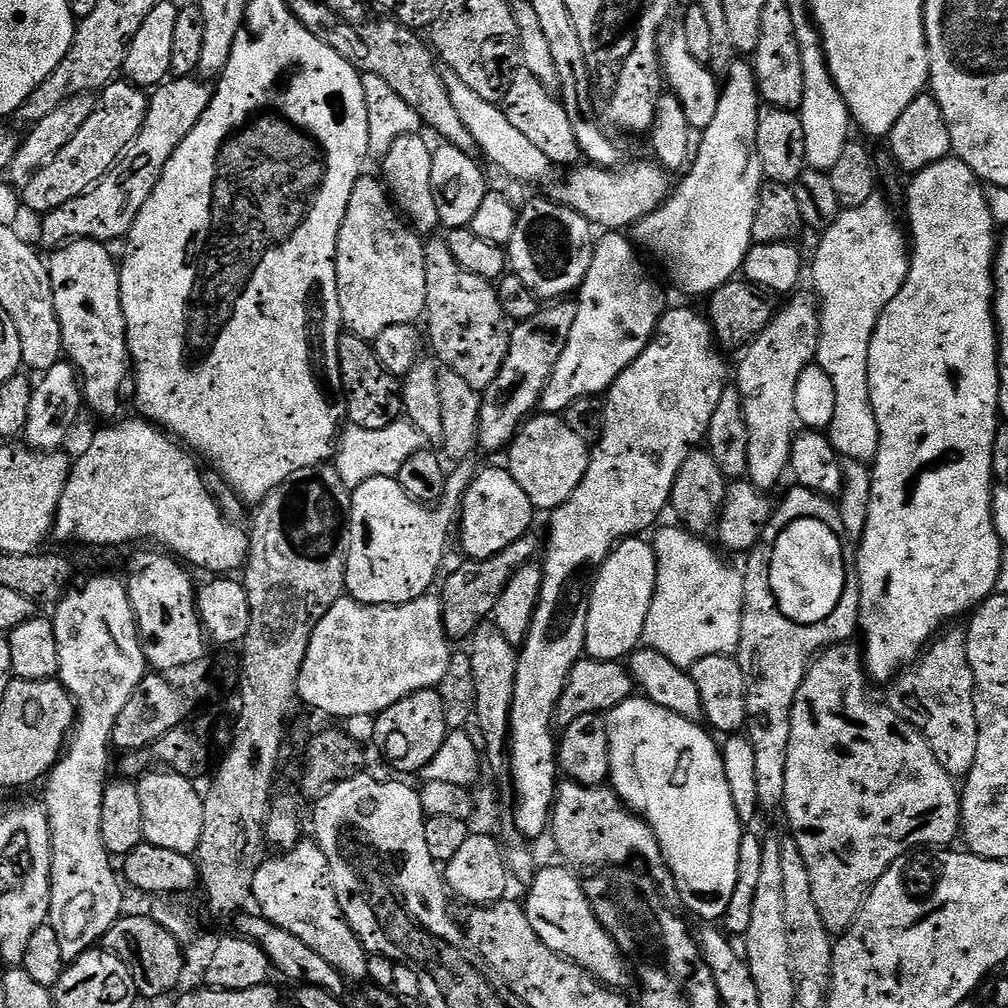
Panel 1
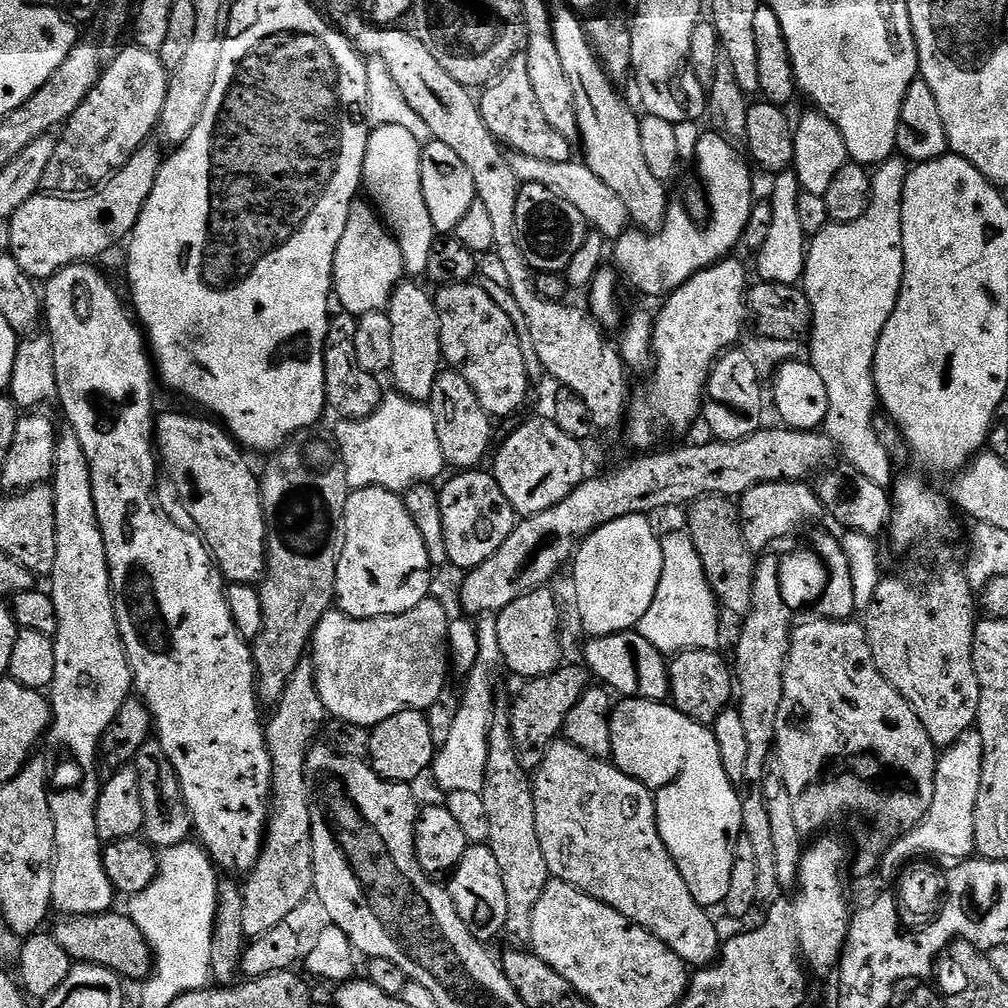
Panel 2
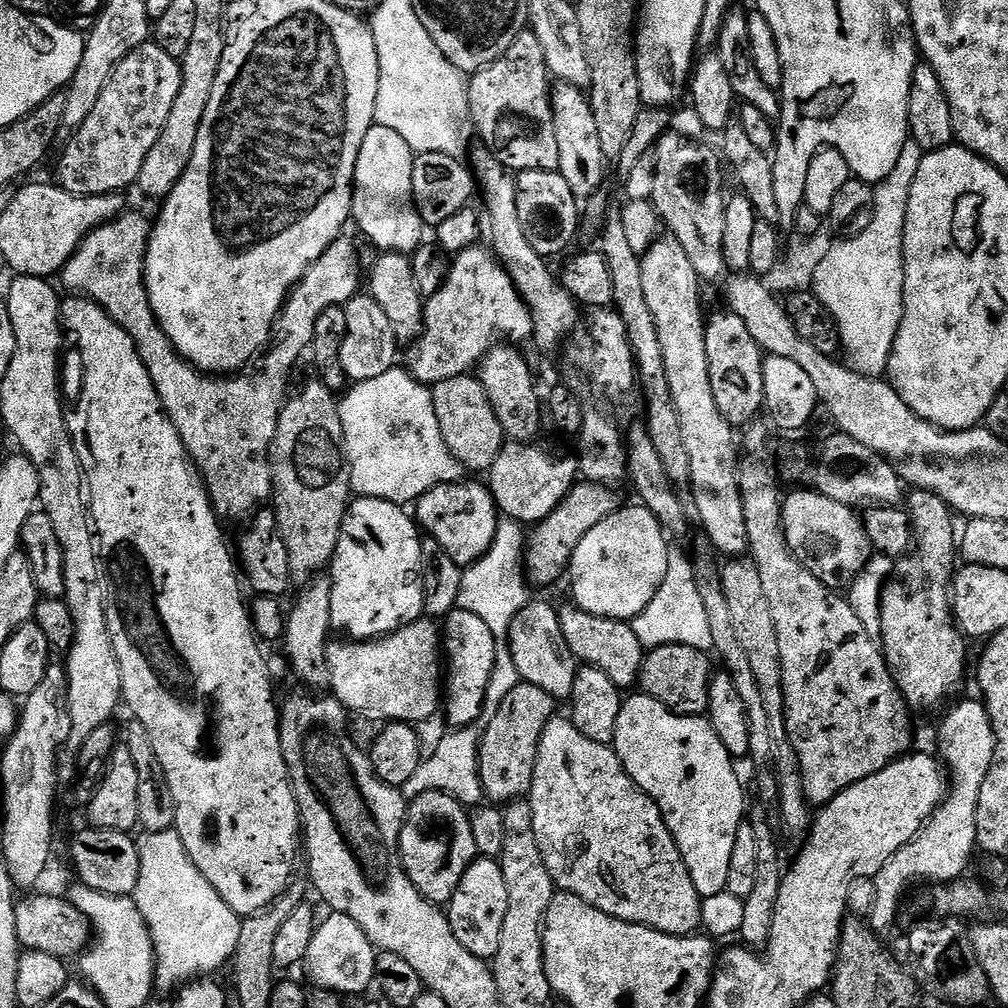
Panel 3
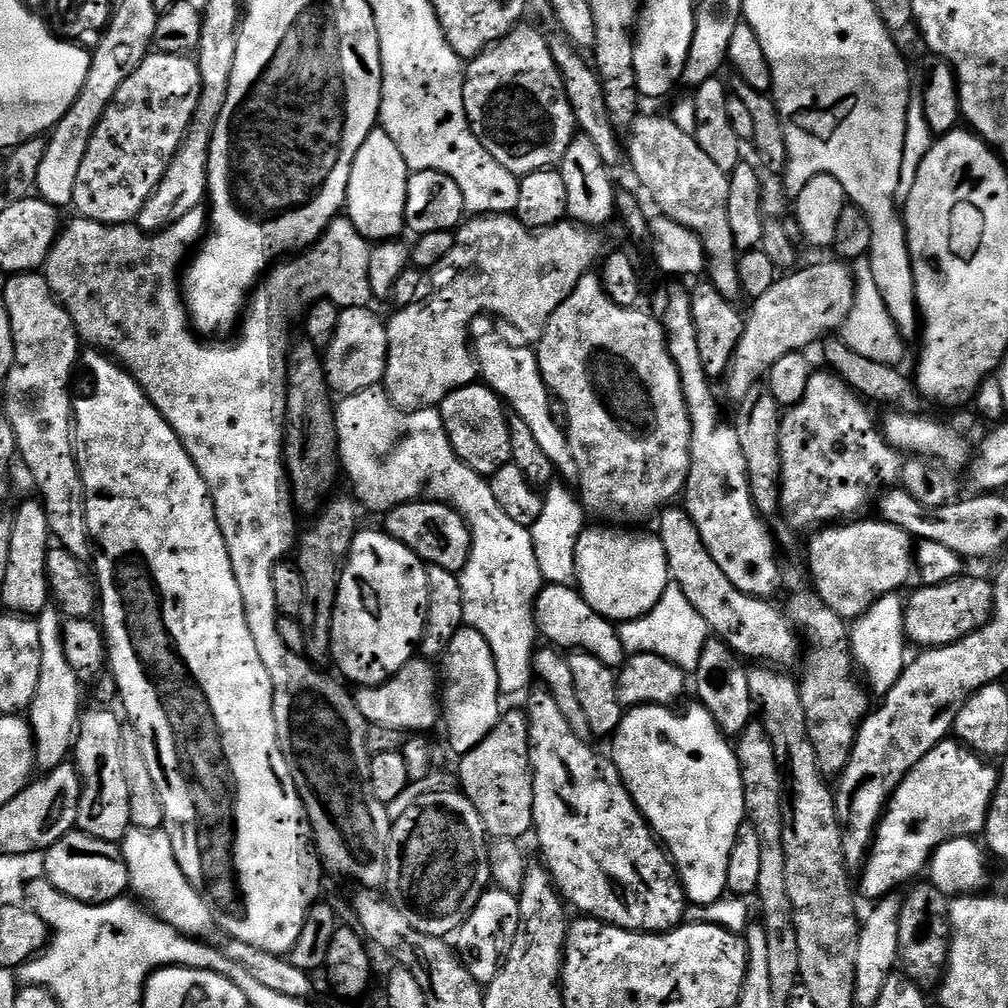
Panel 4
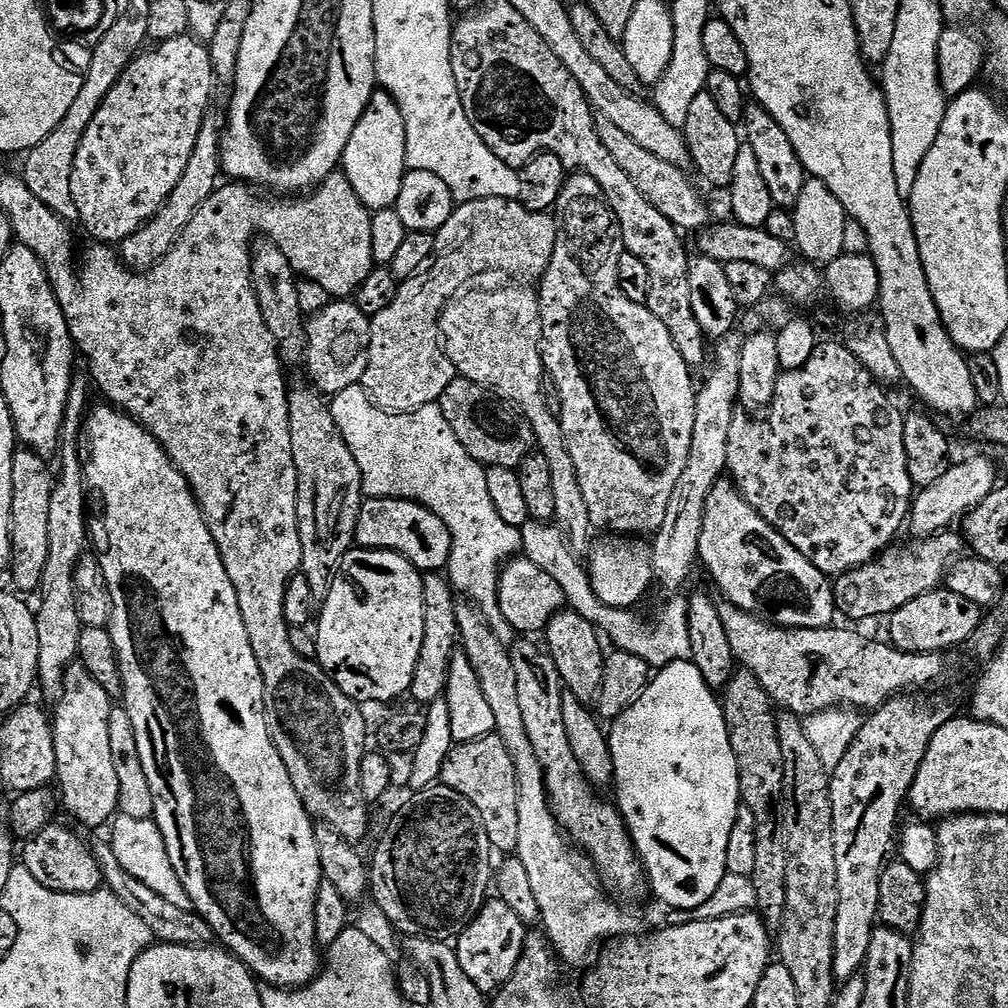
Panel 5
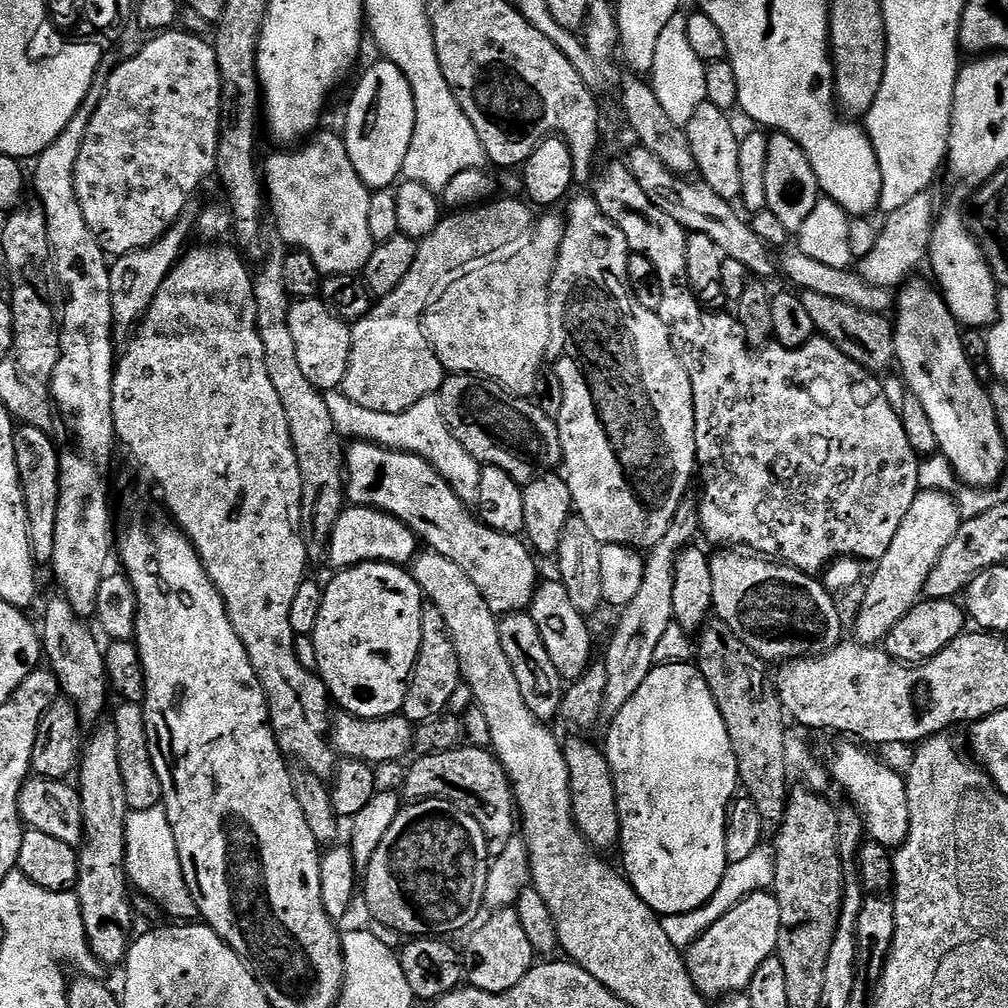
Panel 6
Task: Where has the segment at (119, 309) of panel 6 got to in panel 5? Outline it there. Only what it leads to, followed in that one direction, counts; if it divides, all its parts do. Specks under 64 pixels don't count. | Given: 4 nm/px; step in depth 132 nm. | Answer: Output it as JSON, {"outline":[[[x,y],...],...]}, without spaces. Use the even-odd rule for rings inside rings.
{"outline":[[[209,114],[204,117],[204,125],[198,134],[198,142],[194,146],[194,154],[190,154],[190,163],[186,165],[186,174],[182,174],[178,186],[174,186],[170,198],[166,198],[166,202],[160,207],[158,214],[152,217],[143,228],[130,234],[130,238],[126,238],[118,245],[120,259],[129,268],[133,270],[153,268],[159,260],[166,258],[166,254],[170,254],[170,250],[178,242],[182,230],[186,230],[190,218],[194,218],[198,206],[202,206],[202,202],[206,202],[206,198],[210,198],[210,194],[214,194],[214,190],[221,183],[222,124],[221,121],[219,124],[214,116]]]}

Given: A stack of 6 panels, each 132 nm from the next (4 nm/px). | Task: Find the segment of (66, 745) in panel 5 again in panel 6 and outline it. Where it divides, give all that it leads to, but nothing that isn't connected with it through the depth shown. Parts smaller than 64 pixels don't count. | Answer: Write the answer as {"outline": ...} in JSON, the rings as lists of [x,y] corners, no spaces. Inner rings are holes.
{"outline":[[[56,594],[44,612],[42,652],[46,657],[47,667],[56,675],[61,693],[76,706],[81,725],[88,726],[92,723],[95,725],[101,719],[99,716],[103,714],[104,707],[108,704],[108,696],[110,697],[110,685],[104,648],[96,641],[97,633],[92,633],[84,624],[87,623],[70,606],[68,599],[63,594]]]}

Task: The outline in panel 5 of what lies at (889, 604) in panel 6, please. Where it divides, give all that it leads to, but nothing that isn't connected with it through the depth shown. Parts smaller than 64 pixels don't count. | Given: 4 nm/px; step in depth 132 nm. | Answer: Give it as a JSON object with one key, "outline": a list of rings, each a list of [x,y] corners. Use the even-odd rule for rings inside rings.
{"outline":[[[972,456],[969,460],[953,463],[951,468],[934,482],[934,486],[926,486],[915,493],[910,509],[910,528],[912,536],[923,538],[934,536],[941,530],[948,530],[952,524],[968,515],[973,508],[977,508],[990,493],[998,486],[996,480],[996,464],[984,456]]]}

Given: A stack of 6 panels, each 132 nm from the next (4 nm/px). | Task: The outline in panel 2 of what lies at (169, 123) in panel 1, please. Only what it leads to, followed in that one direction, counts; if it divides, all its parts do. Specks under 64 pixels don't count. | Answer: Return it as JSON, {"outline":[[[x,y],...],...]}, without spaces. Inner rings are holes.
{"outline":[[[156,142],[143,144],[126,166],[87,194],[71,198],[63,194],[37,194],[30,202],[18,206],[10,221],[10,238],[6,244],[24,273],[33,281],[47,282],[63,268],[77,262],[96,262],[115,244],[123,245],[132,235],[142,206],[146,206],[146,198],[150,198],[150,190],[154,190],[162,163],[159,147]]]}

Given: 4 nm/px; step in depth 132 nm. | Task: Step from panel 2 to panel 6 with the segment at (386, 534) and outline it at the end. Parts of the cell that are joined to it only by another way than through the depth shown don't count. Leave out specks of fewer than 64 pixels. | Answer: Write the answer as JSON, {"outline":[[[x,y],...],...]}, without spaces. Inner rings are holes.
{"outline":[[[359,564],[353,568],[346,568],[335,573],[329,584],[324,588],[322,598],[322,614],[318,614],[318,626],[314,626],[311,638],[316,651],[315,671],[328,687],[328,695],[333,701],[341,704],[343,711],[350,716],[357,716],[363,720],[373,720],[383,716],[395,716],[403,709],[404,699],[408,693],[408,682],[412,678],[412,671],[416,665],[416,659],[420,653],[420,643],[422,642],[422,610],[426,603],[426,597],[421,592],[418,582],[412,577],[411,571],[407,567],[399,564]]]}

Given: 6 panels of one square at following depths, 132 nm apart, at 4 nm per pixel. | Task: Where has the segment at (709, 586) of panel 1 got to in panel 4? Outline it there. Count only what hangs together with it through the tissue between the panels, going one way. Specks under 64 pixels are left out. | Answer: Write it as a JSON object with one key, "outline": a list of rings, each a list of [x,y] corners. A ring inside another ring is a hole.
{"outline":[[[675,586],[666,589],[659,602],[646,615],[637,620],[623,621],[619,630],[624,647],[629,653],[658,654],[689,674],[695,673],[698,658],[702,658],[702,646],[710,639],[710,629],[702,614],[698,614],[698,610],[690,606],[690,598],[686,598],[686,594],[682,594],[682,590]]]}

